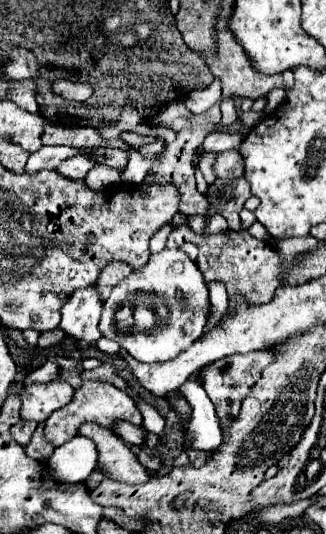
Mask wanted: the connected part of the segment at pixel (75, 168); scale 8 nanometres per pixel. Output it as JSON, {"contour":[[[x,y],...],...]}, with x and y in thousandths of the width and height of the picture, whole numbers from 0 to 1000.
{"contour":[[[258,281],[258,285],[239,285],[233,292],[209,296],[202,303],[190,303],[172,318],[209,333],[264,333],[270,318],[282,318],[288,311],[301,311],[301,303],[288,300],[288,281],[282,281],[282,288],[270,288],[270,281]]]}

